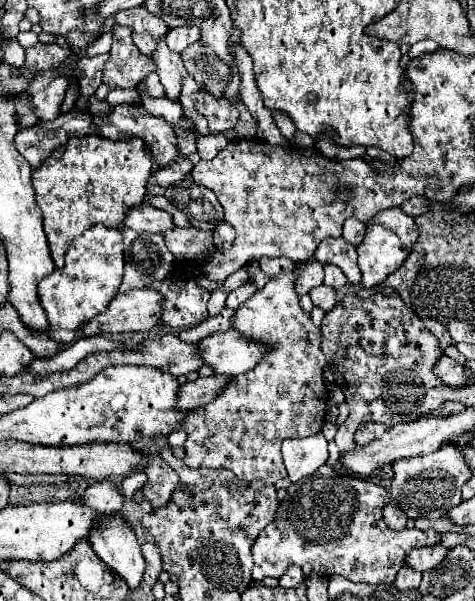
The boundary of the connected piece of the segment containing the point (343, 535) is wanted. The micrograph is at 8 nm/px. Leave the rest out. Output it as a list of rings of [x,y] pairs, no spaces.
[[[322,465],[316,473],[292,483],[280,501],[278,515],[252,545],[252,579],[280,579],[290,565],[298,565],[304,575],[342,575],[350,581],[392,583],[404,557],[422,545],[436,545],[440,533],[405,528],[390,531],[383,520],[387,491],[366,479],[338,473],[332,465]]]

